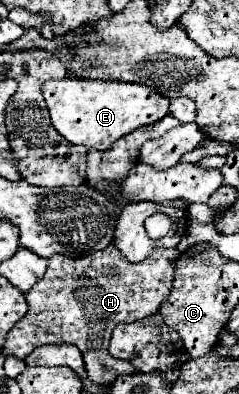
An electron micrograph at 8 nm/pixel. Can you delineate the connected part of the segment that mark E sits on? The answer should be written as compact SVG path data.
M65 77L59 81L45 81L43 97L51 111L53 127L73 145L85 145L87 149L105 151L123 135L155 123L169 113L169 101L157 95L149 87L137 83L117 81L79 81Z

